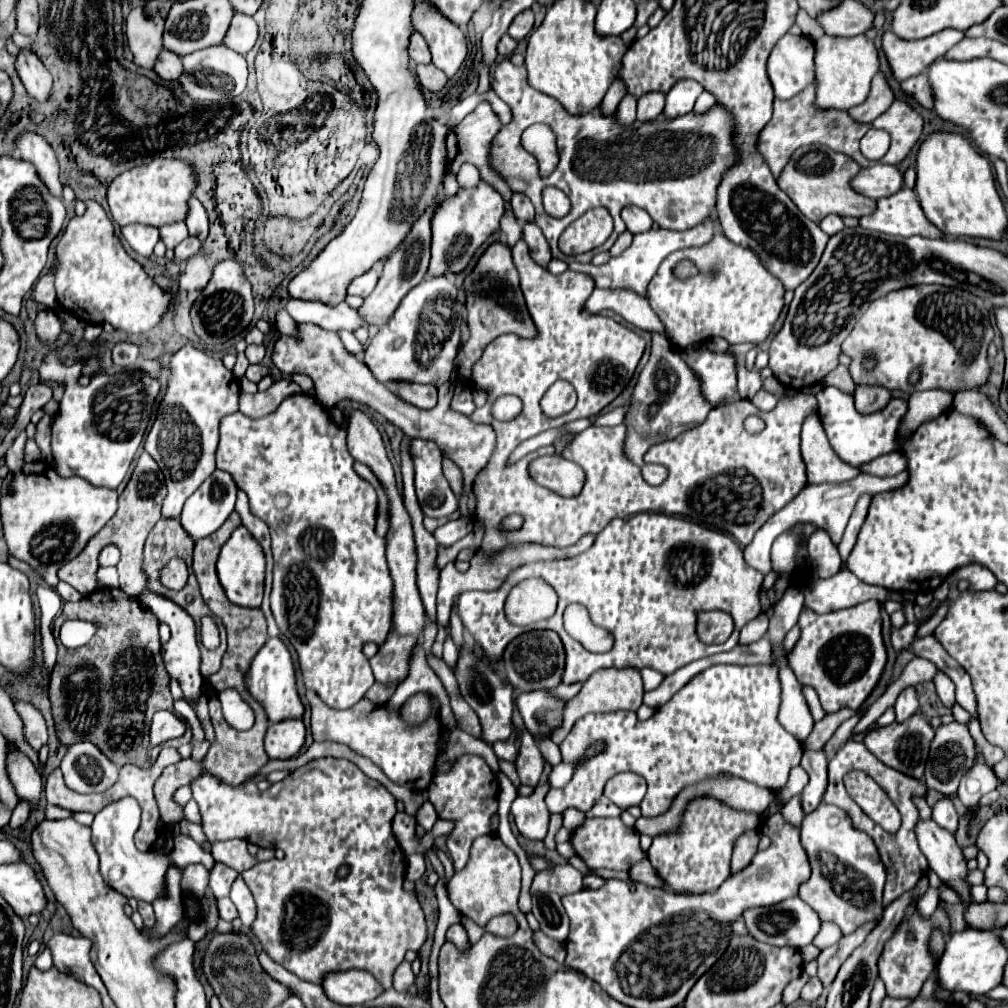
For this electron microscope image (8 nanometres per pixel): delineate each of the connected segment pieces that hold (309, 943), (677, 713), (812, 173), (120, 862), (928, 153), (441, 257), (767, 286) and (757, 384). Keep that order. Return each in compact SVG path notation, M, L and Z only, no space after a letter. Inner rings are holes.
M317 758L307 762L303 768L295 770L293 776L287 776L283 782L271 784L265 792L259 792L257 784L253 780L243 782L241 786L229 786L223 784L219 778L215 778L211 772L203 770L191 784L193 790L193 798L201 808L201 818L203 818L203 832L207 834L209 842L215 840L231 840L231 838L241 838L247 842L253 842L261 848L281 848L285 852L283 860L271 860L269 866L267 862L261 862L257 866L253 866L251 870L243 872L243 880L249 886L255 904L257 904L257 920L251 924L251 932L255 934L255 938L261 942L263 950L271 956L271 960L279 962L283 968L287 968L289 972L293 972L295 976L299 976L301 980L311 980L311 982L321 982L323 972L341 972L341 970L367 970L375 976L375 980L379 980L379 984L383 986L383 990L391 988L391 976L393 970L399 966L399 962L403 962L403 956L407 950L419 950L423 946L423 942L427 940L427 924L425 924L425 914L421 904L417 904L417 896L413 892L405 892L403 890L403 878L405 878L405 866L407 860L391 832L391 820L397 812L395 808L395 798L391 796L391 792L377 780L367 778L359 768L355 768L355 764L351 764L345 758ZM341 864L347 864L351 868L349 876L339 880L335 878L337 868Z
M777 662L759 666L715 664L687 682L649 720L639 720L635 712L625 710L579 718L559 744L563 762L575 764L575 774L565 788L547 792L549 812L565 812L567 808L591 810L601 798L605 782L627 770L647 780L649 790L639 804L643 816L663 814L683 786L719 772L745 778L769 790L783 788L789 770L801 762L803 744L777 722L779 692ZM595 742L605 742L605 748L587 758L587 748Z
M811 144L799 148L783 174L779 176L779 188L795 202L795 206L813 222L823 220L827 214L839 216L867 216L875 210L875 200L867 200L867 196L859 196L851 188L851 180L861 170L855 160L843 156L823 144Z
M131 796L107 804L101 812L95 814L95 820L91 826L93 846L101 860L101 876L105 884L109 884L111 888L115 888L127 898L153 902L157 896L161 896L163 884L165 884L165 872L173 862L169 862L165 854L139 852L135 848L133 830L139 828L139 818L141 818L141 808L137 800Z
M939 130L931 132L917 152L915 192L925 216L947 236L981 236L999 240L1007 216L997 194L991 164L981 156L963 134Z
M479 180L475 188L459 188L455 196L443 198L437 208L435 216L431 218L431 264L427 276L437 276L443 272L461 272L477 252L477 248L499 228L499 218L503 216L505 200L491 188L491 184Z
M717 232L711 242L703 246L669 254L647 286L647 300L655 314L663 320L667 338L677 344L679 350L715 336L725 338L729 346L741 342L765 342L785 304L783 296L785 288L781 280L767 272L755 252L731 244L731 240L727 240L721 232ZM683 258L689 258L699 268L697 276L677 280L671 274L675 264Z
M739 358L739 396L751 400L757 390L761 390L761 376L757 370L747 372L743 358Z

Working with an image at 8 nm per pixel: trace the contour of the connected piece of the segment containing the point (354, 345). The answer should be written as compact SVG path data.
M339 330L339 338L341 338L343 346L345 346L347 350L351 350L353 354L357 354L359 350L363 350L363 346L359 344L359 340L357 340L351 332L347 332L347 330Z

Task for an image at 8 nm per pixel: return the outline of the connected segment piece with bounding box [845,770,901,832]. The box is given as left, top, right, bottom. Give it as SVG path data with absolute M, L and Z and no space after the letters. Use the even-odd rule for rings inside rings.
M853 770L845 776L847 794L863 808L863 812L877 822L885 832L897 832L901 826L901 816L883 788L865 772Z

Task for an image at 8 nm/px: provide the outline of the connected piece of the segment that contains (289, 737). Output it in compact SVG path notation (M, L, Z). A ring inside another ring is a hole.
M289 718L271 724L265 734L265 752L273 760L293 758L295 754L299 754L303 744L305 744L305 724L301 718Z

